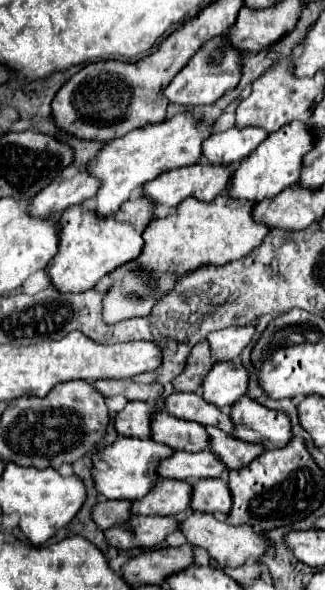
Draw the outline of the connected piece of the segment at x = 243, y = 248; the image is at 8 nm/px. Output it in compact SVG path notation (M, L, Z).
M220 194L212 202L186 198L174 216L152 220L144 230L146 244L142 254L110 274L112 288L108 290L108 298L104 298L104 322L116 324L120 320L148 316L178 276L208 264L228 264L254 250L270 230L254 222L252 208L254 202L238 202L226 194Z

